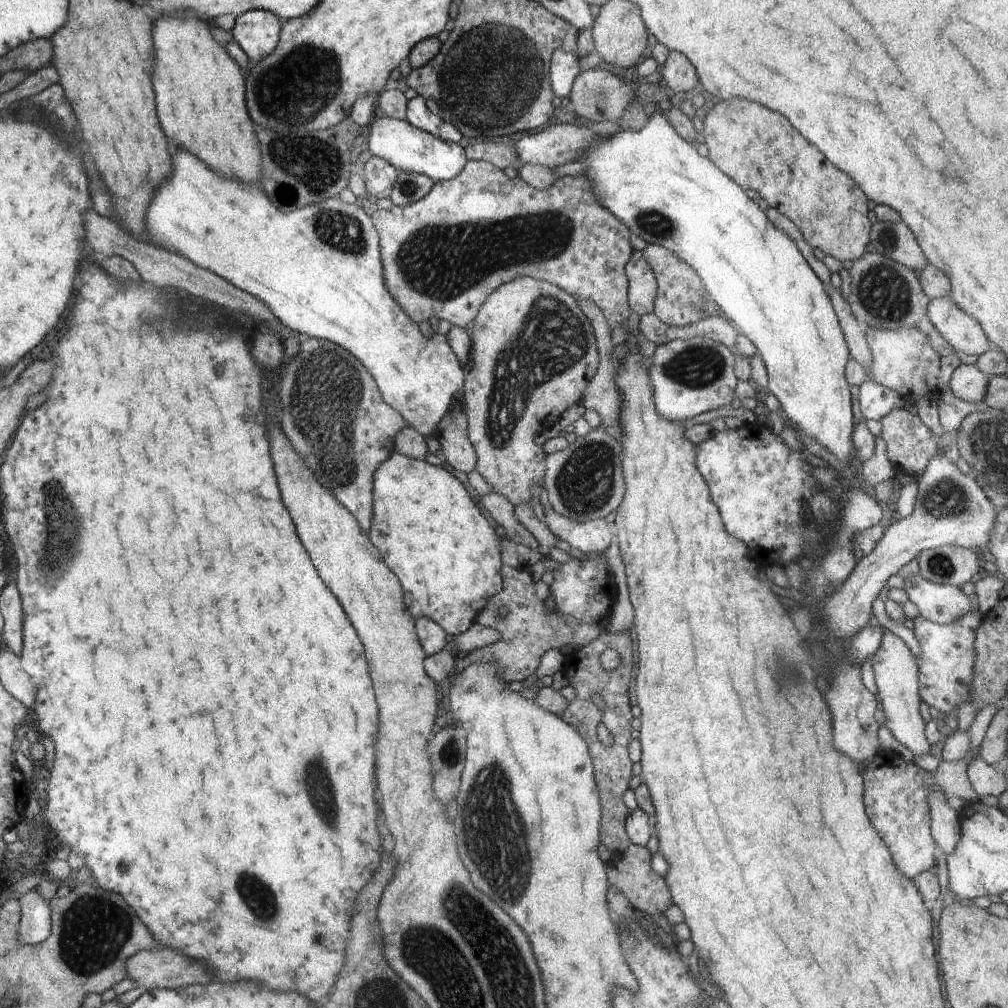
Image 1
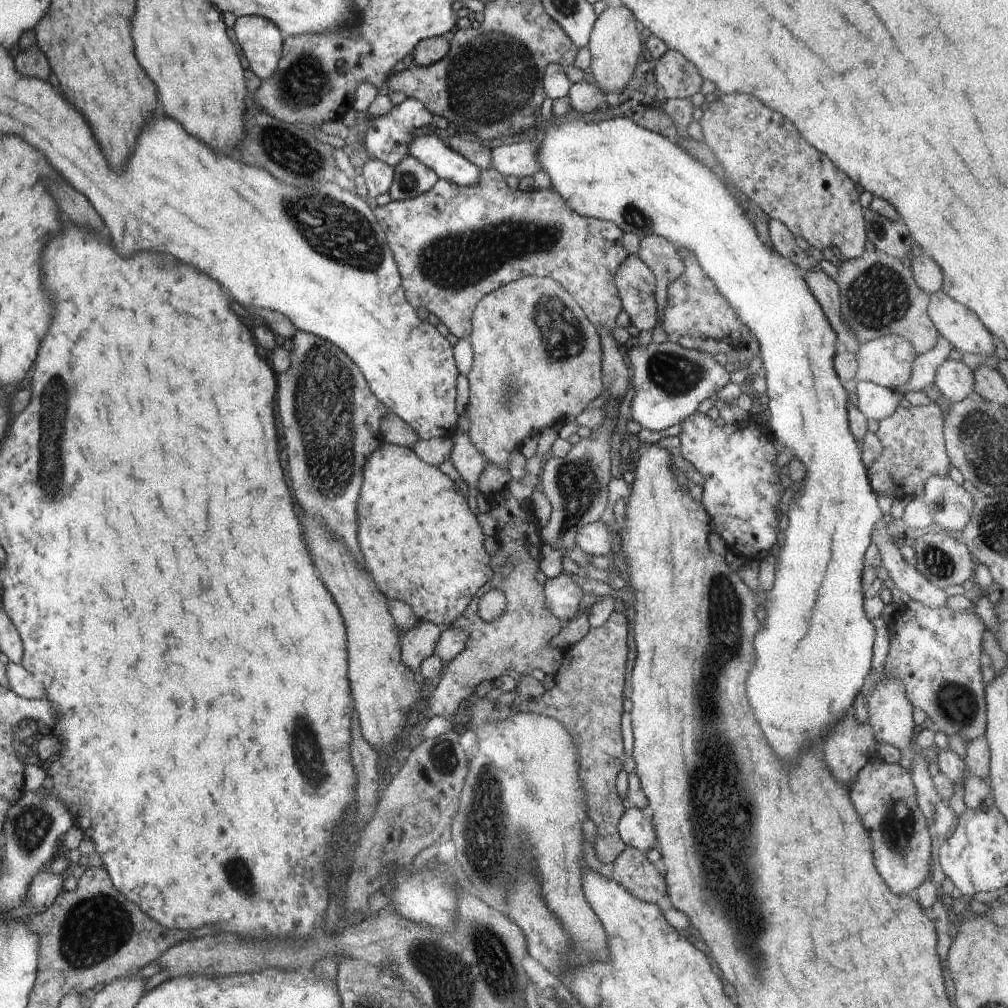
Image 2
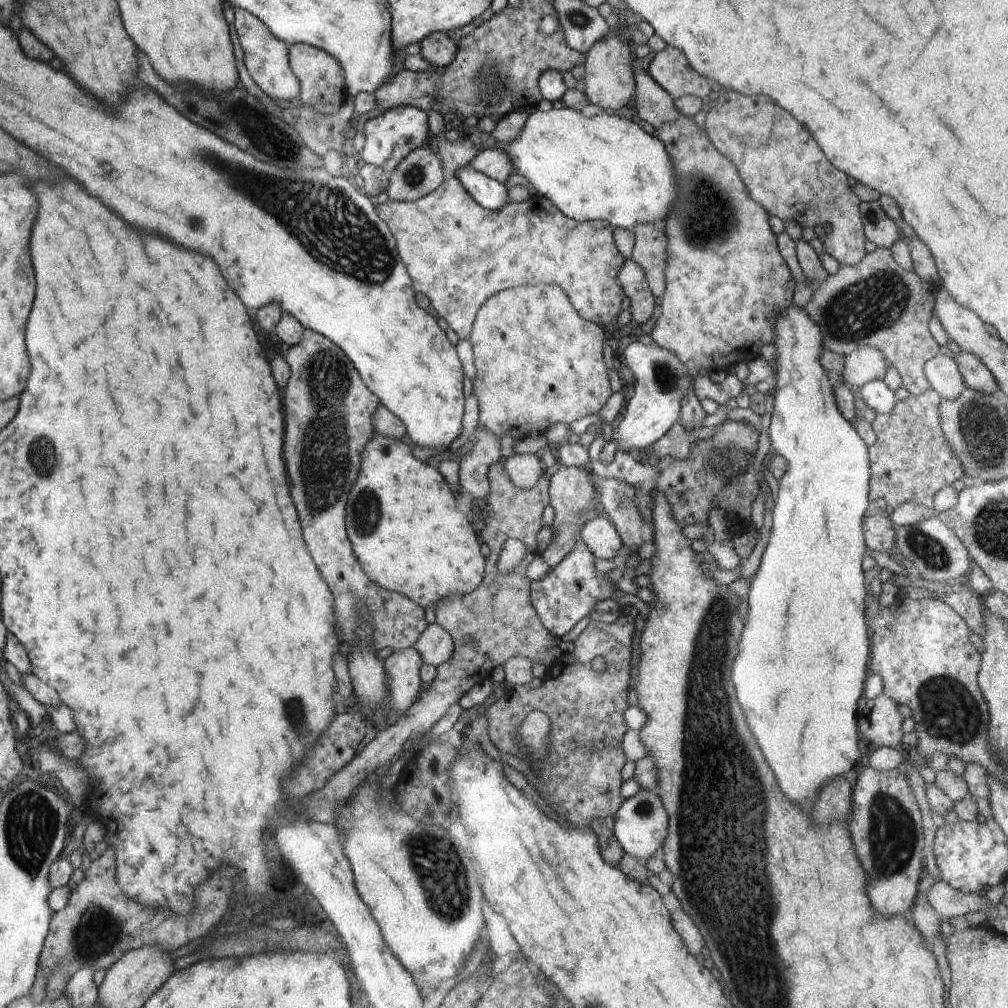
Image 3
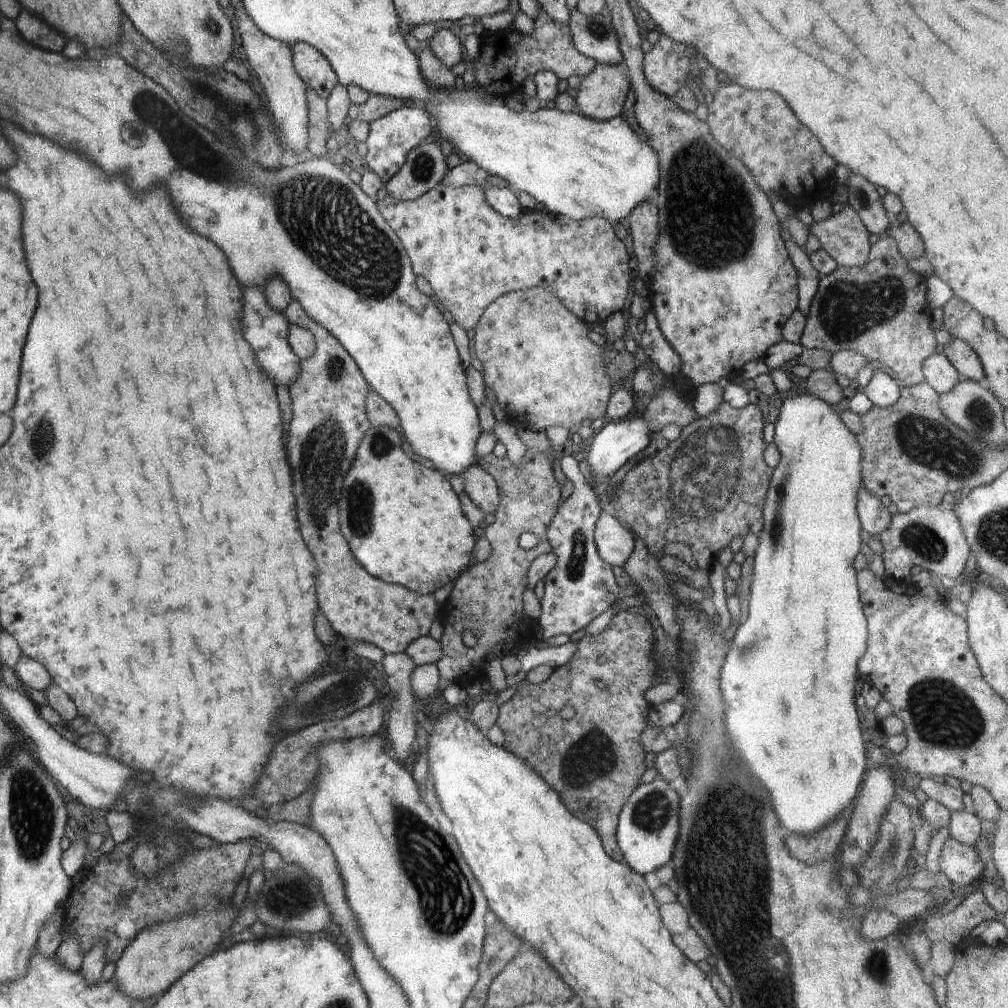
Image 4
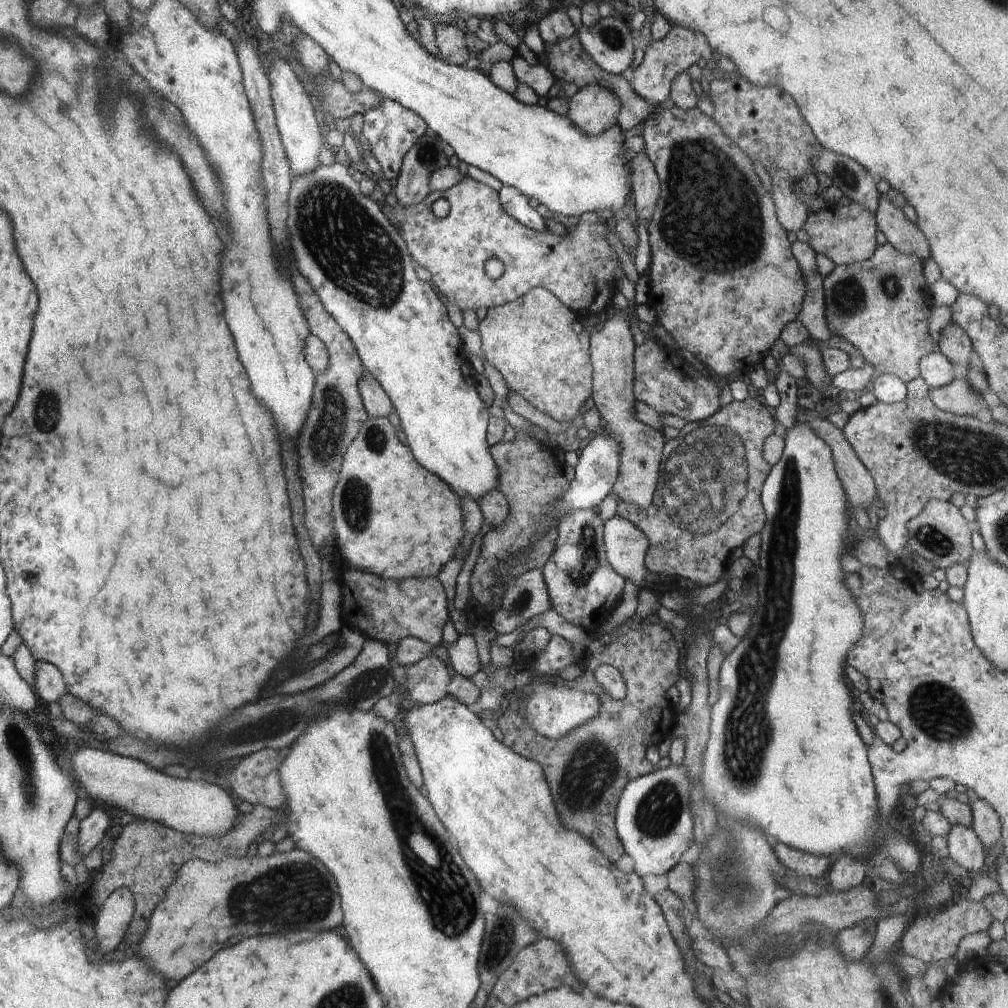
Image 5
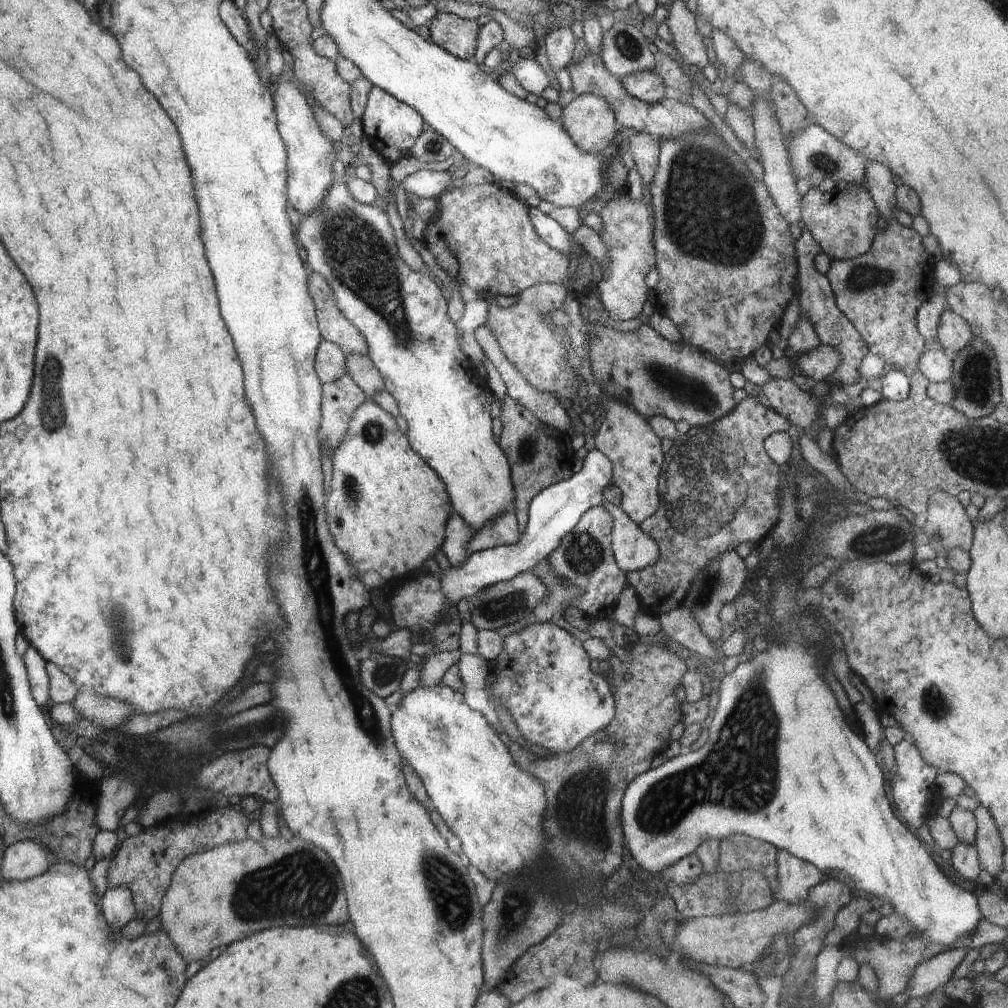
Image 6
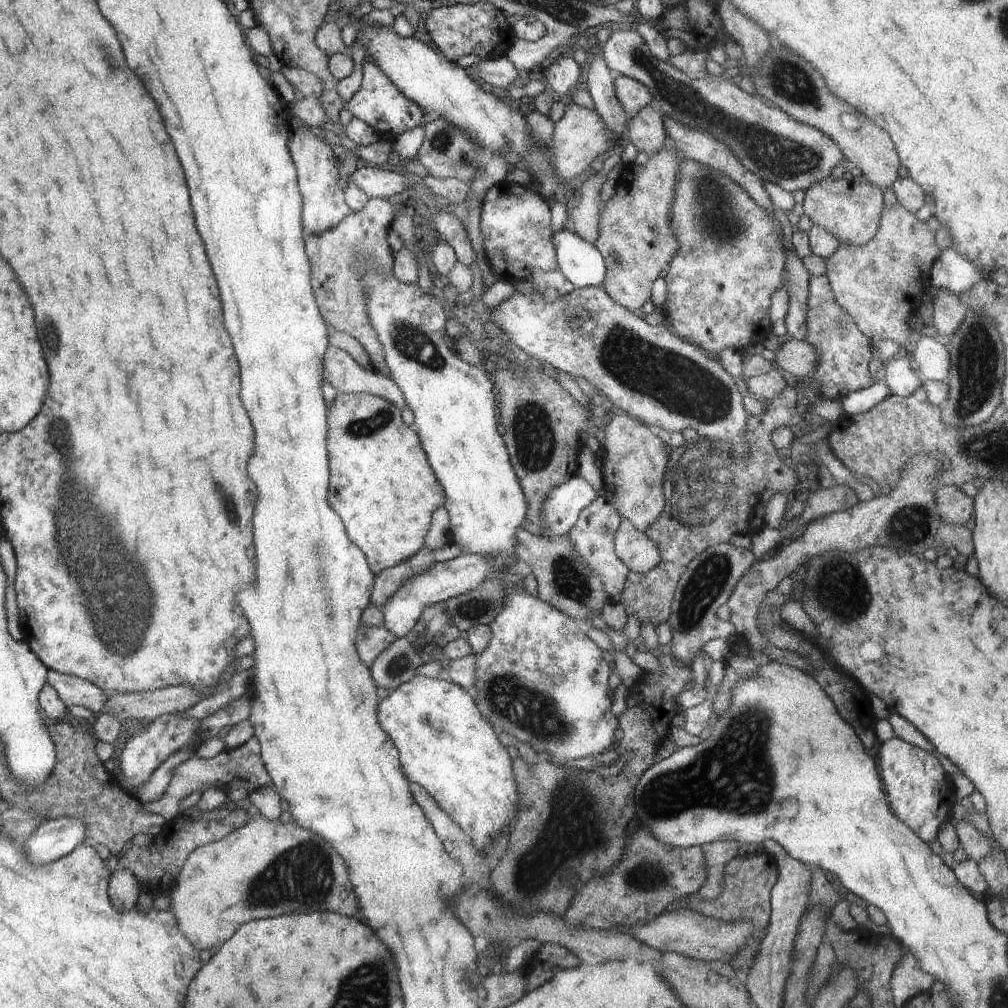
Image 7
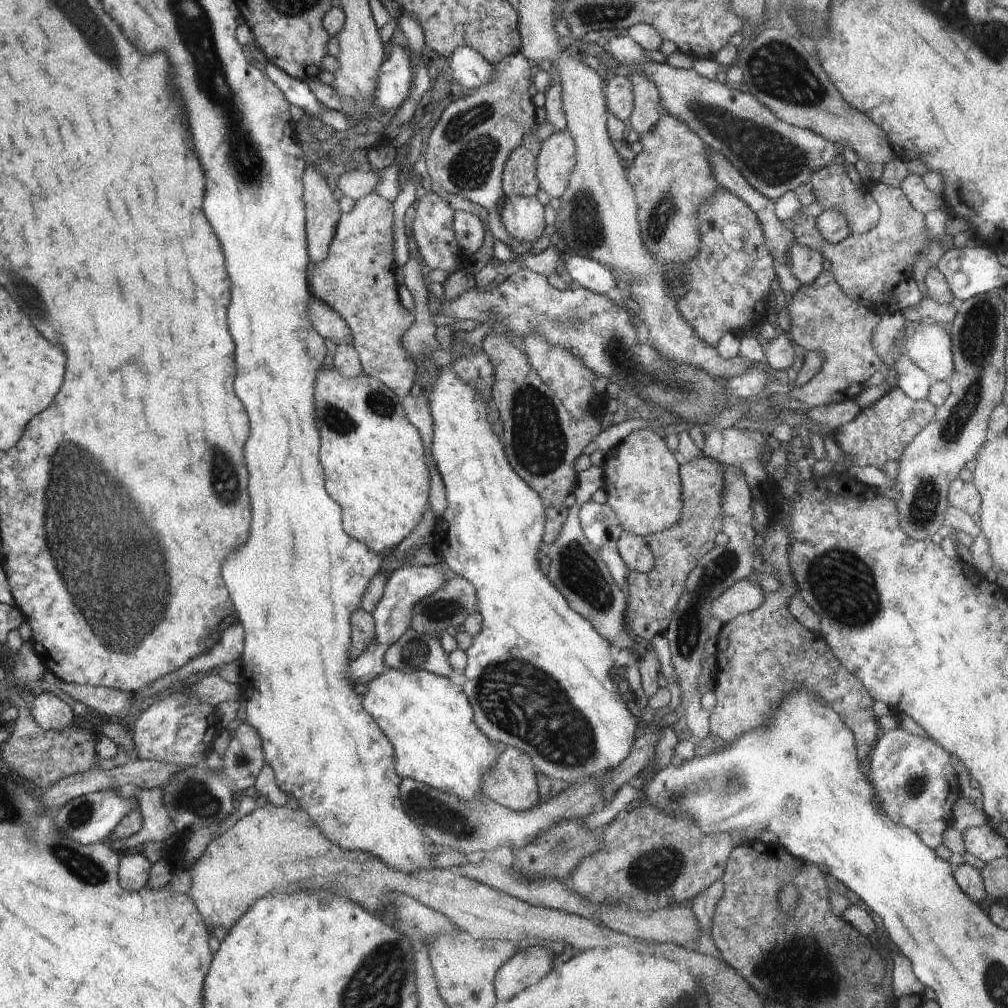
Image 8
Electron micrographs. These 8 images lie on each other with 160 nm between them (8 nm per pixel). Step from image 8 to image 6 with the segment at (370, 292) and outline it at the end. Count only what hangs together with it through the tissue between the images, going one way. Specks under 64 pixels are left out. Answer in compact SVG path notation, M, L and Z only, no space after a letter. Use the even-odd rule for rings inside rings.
M310 271L307 285L316 309L321 340L337 344L345 357L352 353L367 355L369 348L364 337L338 310L334 293L327 280L320 274Z

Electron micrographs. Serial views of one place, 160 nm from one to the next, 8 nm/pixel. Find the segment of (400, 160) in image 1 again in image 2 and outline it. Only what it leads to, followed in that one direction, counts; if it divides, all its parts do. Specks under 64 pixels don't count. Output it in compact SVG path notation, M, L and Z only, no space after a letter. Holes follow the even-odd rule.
M414 135L407 154L432 169L438 179L464 186L472 186L479 181L481 169L435 135Z

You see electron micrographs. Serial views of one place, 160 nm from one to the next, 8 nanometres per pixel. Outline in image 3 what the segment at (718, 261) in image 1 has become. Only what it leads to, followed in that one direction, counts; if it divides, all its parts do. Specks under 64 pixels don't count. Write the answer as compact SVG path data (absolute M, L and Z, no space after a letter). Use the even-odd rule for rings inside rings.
M571 108L534 111L528 115L520 136L509 145L497 144L513 160L515 172L522 174L536 188L536 196L552 202L562 214L579 223L606 221L614 227L628 228L642 223L661 225L669 216L678 186L673 162L664 143L648 134L638 124L615 114L587 118ZM792 302L787 309L776 311L773 316L773 342L776 346L776 376L772 381L774 393L774 411L769 426L770 440L772 450L778 455L782 455L787 460L788 470L779 480L778 499L774 500L772 529L770 538L765 547L758 571L751 577L752 583L746 598L749 602L750 611L748 619L743 626L742 640L738 644L738 656L732 666L732 682L736 686L738 702L744 710L746 722L766 758L770 764L780 790L792 800L802 804L808 800L814 792L814 798L819 792L821 786L825 786L828 781L834 777L850 776L853 777L857 766L863 762L866 757L861 757L858 742L860 734L858 732L858 700L864 696L865 681L869 676L869 656L871 651L870 628L866 618L865 598L868 594L868 587L864 580L864 571L862 570L862 558L865 556L867 546L863 537L863 520L865 512L872 504L869 500L869 480L870 461L868 447L860 438L856 429L848 422L835 401L833 387L835 382L829 374L822 368L819 358L823 348L823 338L820 329L813 323L805 307Z

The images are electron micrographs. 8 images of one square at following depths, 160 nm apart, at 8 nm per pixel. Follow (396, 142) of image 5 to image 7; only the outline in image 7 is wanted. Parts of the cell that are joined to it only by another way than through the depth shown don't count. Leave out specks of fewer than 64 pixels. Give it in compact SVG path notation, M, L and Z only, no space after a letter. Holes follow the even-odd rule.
M367 59L362 64L363 79L354 96L344 103L344 108L355 118L372 126L382 141L393 142L398 134L420 127L424 112L412 100L406 98L374 63Z

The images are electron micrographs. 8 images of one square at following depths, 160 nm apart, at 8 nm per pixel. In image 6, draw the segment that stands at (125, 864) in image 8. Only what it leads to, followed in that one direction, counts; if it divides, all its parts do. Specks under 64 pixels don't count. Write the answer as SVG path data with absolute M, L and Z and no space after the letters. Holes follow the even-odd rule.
M126 887L107 889L101 899L101 913L112 928L121 930L136 918L133 894Z

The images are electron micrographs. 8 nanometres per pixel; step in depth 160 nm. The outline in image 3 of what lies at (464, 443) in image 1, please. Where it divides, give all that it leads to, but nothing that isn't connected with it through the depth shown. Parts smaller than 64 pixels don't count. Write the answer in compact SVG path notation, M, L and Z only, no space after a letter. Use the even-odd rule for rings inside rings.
M477 428L475 444L460 460L459 488L468 491L473 498L485 498L489 491L489 467L500 458L500 440L490 431Z

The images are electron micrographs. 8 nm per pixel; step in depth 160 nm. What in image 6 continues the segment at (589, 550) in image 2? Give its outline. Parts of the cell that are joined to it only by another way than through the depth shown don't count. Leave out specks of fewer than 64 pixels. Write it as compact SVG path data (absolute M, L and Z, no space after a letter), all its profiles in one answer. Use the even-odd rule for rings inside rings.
M604 500L602 506L613 516L611 547L616 564L625 573L640 571L654 564L659 548L619 506Z

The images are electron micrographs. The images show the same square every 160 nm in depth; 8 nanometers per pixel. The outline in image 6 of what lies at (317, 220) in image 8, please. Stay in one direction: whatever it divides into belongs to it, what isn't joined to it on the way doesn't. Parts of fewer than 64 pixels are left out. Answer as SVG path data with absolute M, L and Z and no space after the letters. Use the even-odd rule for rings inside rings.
M278 79L271 85L277 127L287 150L287 199L302 215L311 215L325 202L335 174L332 163L336 153L333 141L322 132L310 106L310 99L290 81Z

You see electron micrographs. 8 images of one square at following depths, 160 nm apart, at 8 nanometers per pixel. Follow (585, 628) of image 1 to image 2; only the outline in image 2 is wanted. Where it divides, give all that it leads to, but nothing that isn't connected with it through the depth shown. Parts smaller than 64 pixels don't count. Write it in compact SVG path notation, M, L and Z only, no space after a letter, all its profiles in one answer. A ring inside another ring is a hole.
M508 490L486 496L490 512L498 520L498 531L495 537L500 550L491 556L492 578L473 596L465 613L450 628L466 629L469 632L467 647L457 654L443 668L439 683L428 690L421 703L420 718L451 716L461 711L461 707L475 696L476 686L484 680L494 681L507 675L510 670L521 675L530 675L532 670L540 668L548 676L555 676L563 663L563 650L552 646L553 638L562 630L561 620L553 615L546 604L543 586L536 581L534 574L539 570L540 547L544 544L541 538L537 518L528 501L518 502ZM512 565L508 576L501 575L501 567ZM491 590L504 593L507 607L504 614L495 621L484 622L478 614L478 601ZM502 620L502 632L500 632ZM502 634L502 636L500 636Z

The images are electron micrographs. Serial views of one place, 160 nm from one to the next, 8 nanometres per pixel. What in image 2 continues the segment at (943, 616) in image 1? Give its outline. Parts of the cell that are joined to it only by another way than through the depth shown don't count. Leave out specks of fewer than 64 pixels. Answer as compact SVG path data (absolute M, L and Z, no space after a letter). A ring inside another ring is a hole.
M876 525L871 539L880 552L881 566L889 572L889 578L898 590L928 608L948 607L945 591L926 580L915 567L904 561L900 555L900 546L894 542L896 535L891 527Z

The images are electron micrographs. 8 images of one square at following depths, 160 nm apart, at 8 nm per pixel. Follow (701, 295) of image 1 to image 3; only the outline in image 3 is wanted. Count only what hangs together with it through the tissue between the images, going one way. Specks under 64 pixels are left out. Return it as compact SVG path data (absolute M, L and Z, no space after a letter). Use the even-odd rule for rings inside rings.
M642 223L633 226L635 244L631 259L639 264L651 290L659 301L665 291L667 269L667 238L661 225Z

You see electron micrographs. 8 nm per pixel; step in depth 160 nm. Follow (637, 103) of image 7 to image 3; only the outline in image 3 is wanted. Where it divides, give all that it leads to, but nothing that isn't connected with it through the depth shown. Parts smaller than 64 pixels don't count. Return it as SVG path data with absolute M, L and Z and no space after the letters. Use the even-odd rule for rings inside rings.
M670 45L655 54L648 74L673 99L686 95L702 99L711 92L707 79L690 66L682 50L676 50L676 47Z

